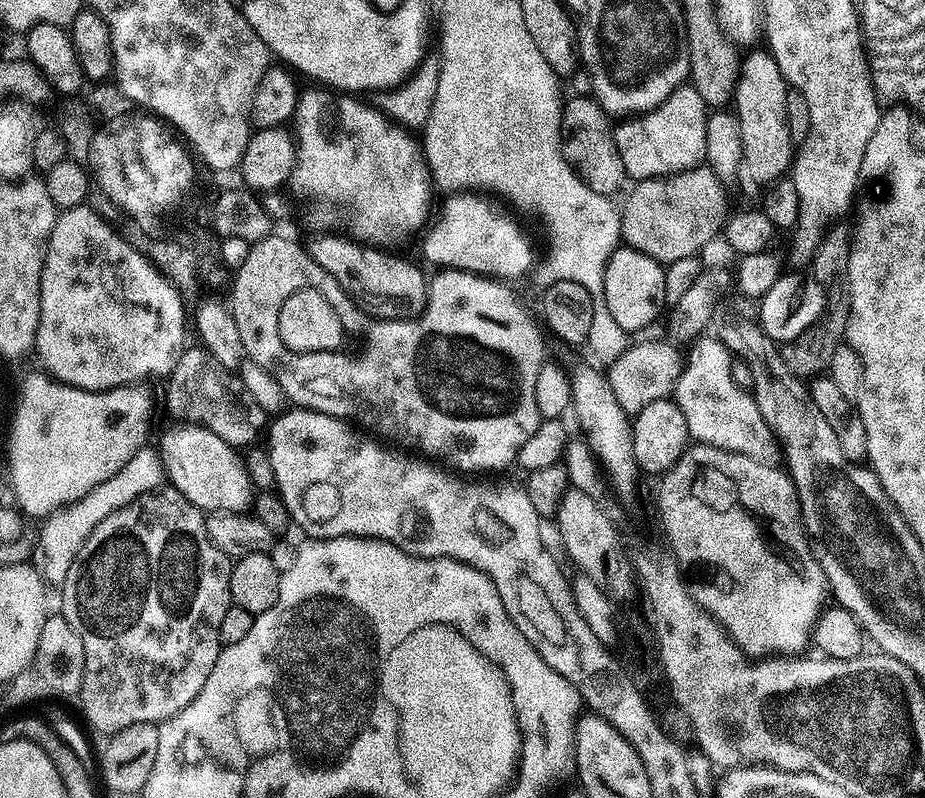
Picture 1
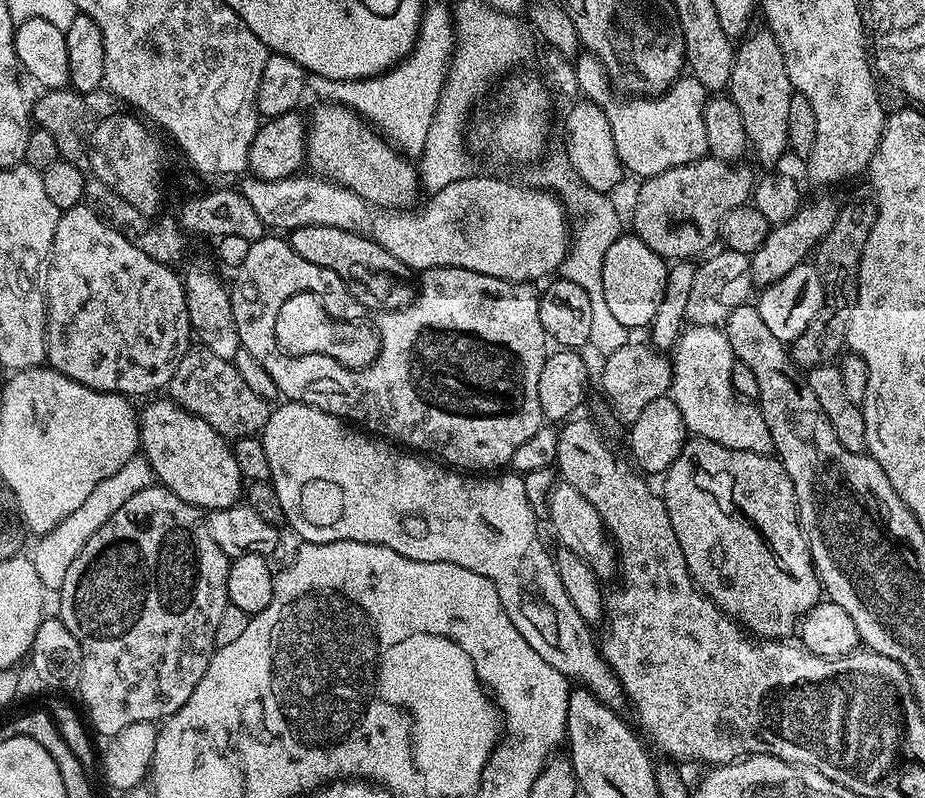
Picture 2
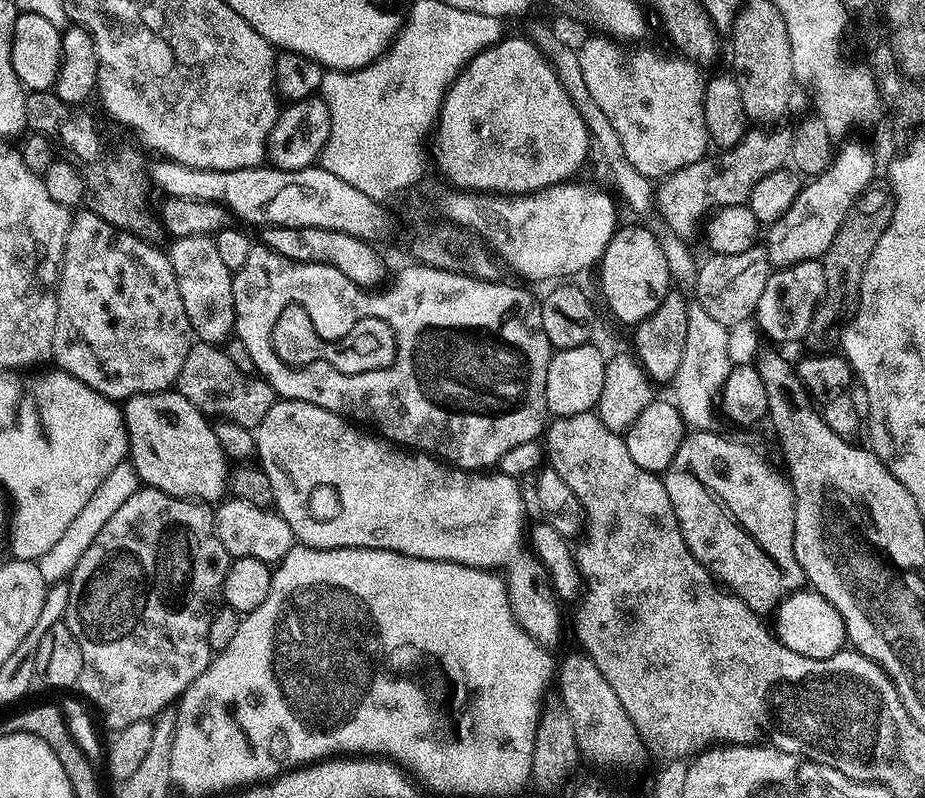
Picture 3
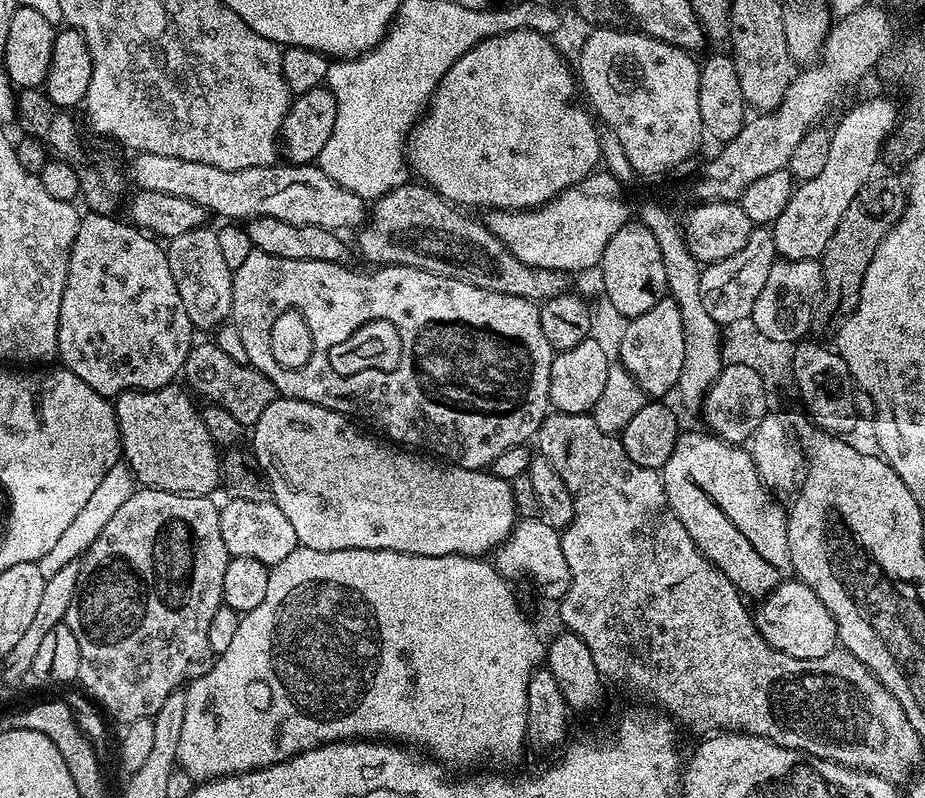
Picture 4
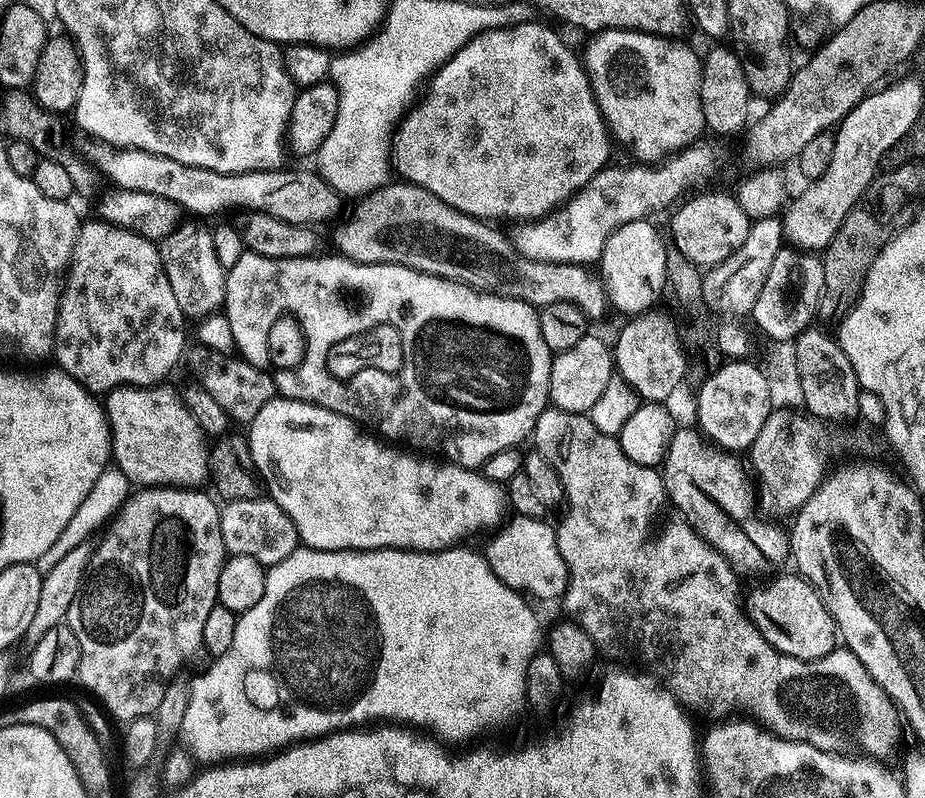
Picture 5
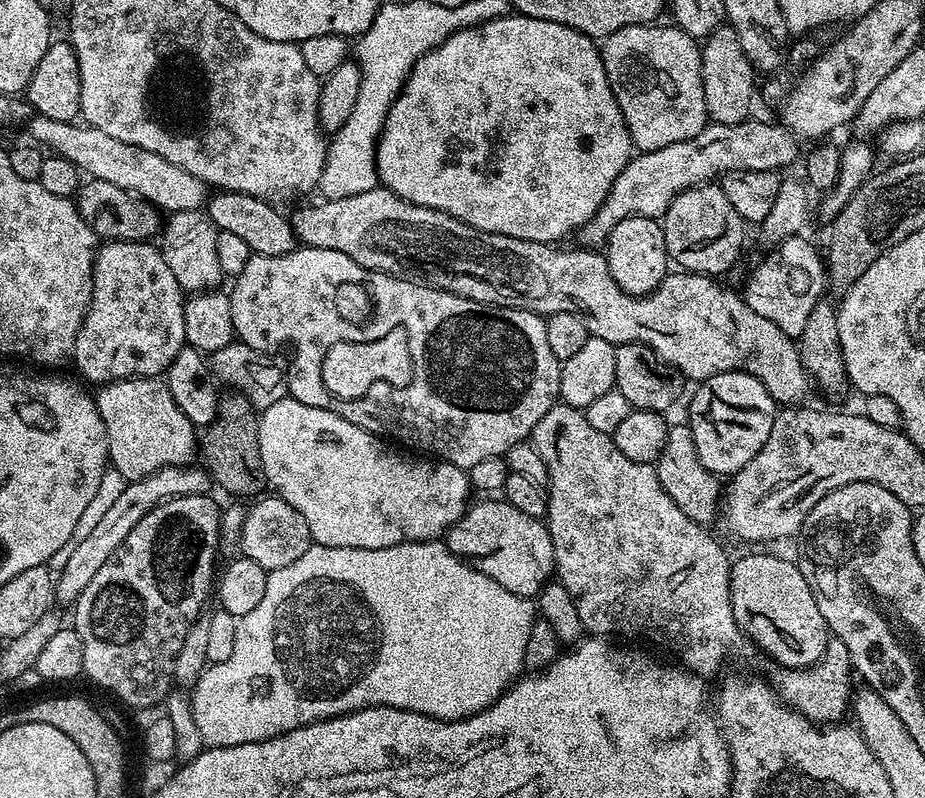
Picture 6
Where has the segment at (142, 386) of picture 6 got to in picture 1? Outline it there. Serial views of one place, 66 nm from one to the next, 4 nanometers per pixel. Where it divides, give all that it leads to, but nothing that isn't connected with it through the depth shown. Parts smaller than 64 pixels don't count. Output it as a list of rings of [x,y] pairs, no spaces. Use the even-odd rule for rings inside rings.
[[[185,423],[185,428],[176,428],[168,432],[158,443],[158,451],[167,479],[172,480],[171,487],[185,500],[189,500],[193,506],[207,514],[210,512],[248,512],[253,507],[254,489],[252,479],[248,476],[248,467],[244,465],[241,453],[232,445],[222,442],[218,434],[214,434],[209,428],[197,426],[195,423]]]

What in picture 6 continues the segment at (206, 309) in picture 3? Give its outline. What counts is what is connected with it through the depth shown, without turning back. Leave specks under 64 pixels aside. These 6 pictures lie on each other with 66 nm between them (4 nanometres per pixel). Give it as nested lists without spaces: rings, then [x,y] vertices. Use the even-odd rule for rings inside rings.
[[[196,209],[194,211],[178,211],[171,213],[164,222],[160,235],[160,249],[166,264],[171,269],[181,289],[188,294],[209,291],[217,287],[222,280],[223,272],[218,263],[217,234],[219,229],[209,218],[207,211]]]

